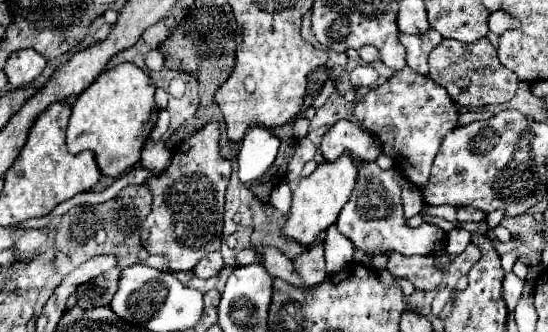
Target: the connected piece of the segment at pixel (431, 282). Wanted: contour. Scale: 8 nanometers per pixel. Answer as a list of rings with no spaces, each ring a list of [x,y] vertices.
[[[388,254],[386,270],[394,278],[410,280],[416,286],[416,290],[434,290],[442,280],[442,270],[436,266],[434,256]]]

